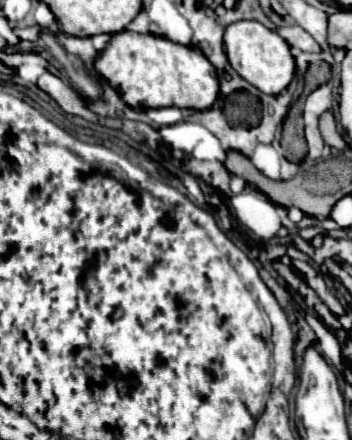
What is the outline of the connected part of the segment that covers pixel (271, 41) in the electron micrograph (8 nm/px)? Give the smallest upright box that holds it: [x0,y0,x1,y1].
[224,21,294,95]

